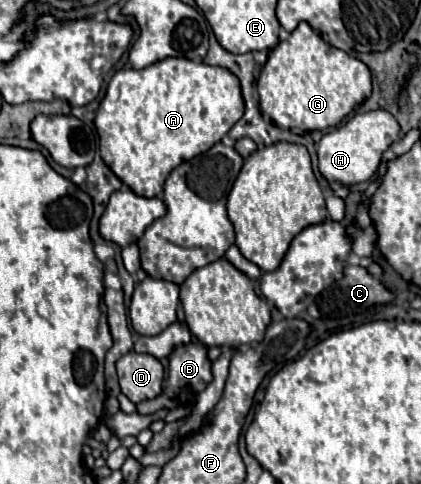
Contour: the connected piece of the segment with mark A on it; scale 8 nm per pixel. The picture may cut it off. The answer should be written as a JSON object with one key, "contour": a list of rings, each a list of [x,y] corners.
{"contour":[[[166,58],[144,70],[118,70],[108,82],[106,96],[94,118],[94,126],[100,136],[100,156],[106,166],[126,186],[130,186],[132,192],[144,198],[160,198],[162,184],[170,170],[218,144],[222,136],[228,134],[228,130],[242,118],[242,104],[240,82],[226,68],[196,64],[188,58]]]}

